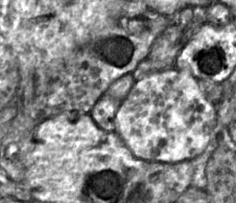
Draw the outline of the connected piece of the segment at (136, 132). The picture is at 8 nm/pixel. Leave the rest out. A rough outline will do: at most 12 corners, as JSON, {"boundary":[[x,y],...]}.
{"boundary":[[187,69],[135,81],[115,132],[149,163],[193,160],[216,105]]}

